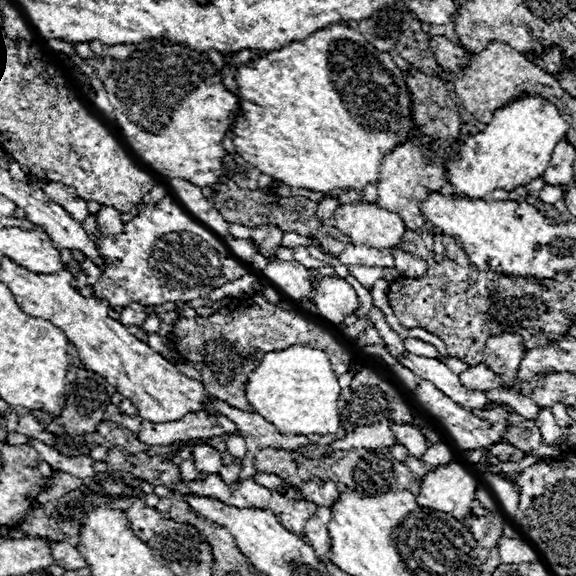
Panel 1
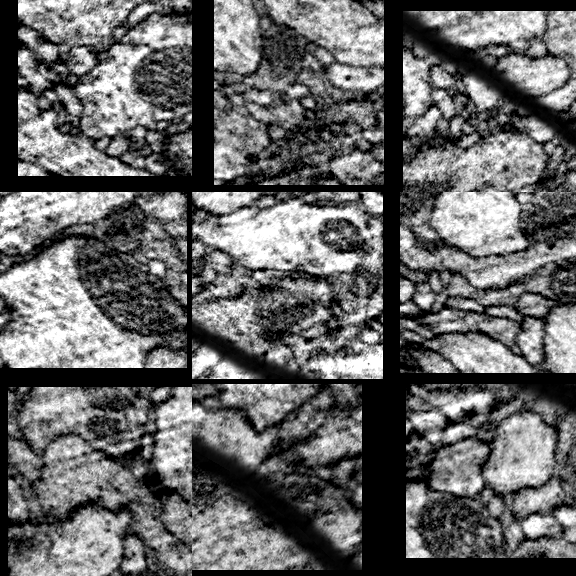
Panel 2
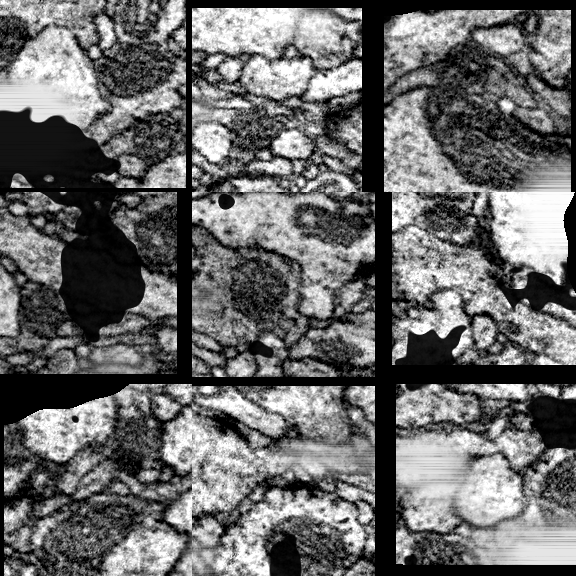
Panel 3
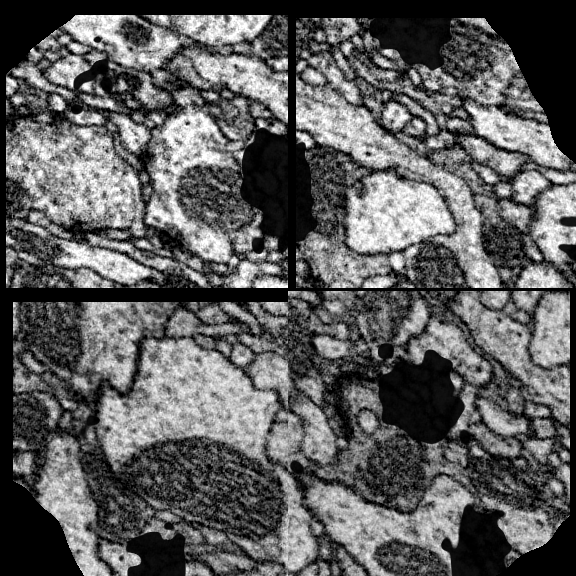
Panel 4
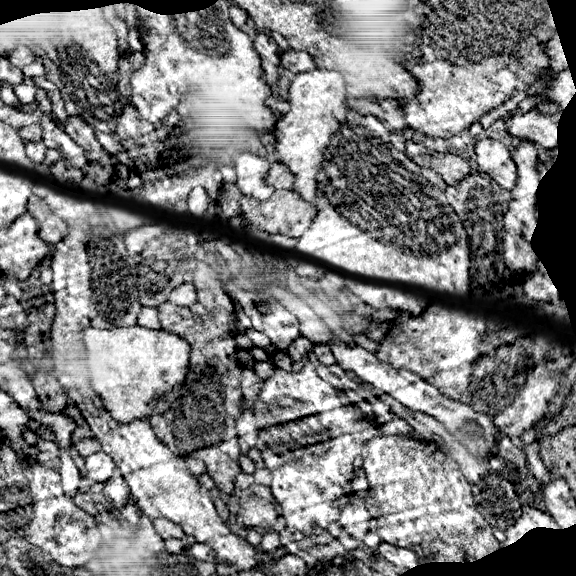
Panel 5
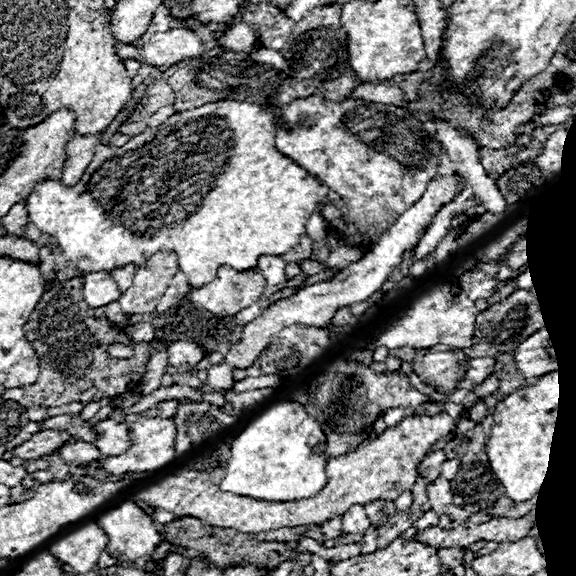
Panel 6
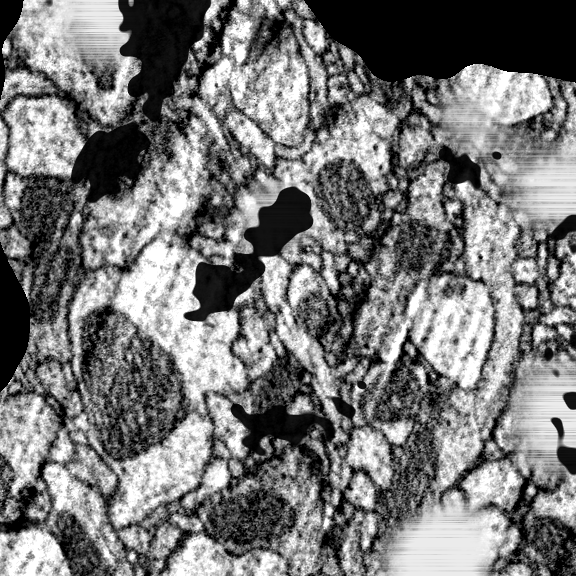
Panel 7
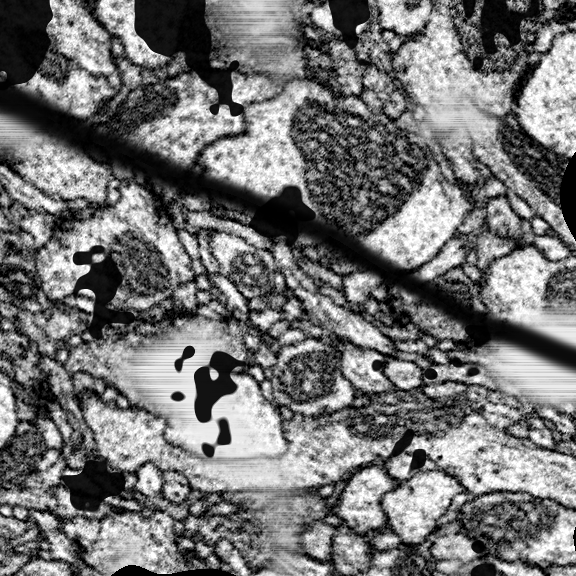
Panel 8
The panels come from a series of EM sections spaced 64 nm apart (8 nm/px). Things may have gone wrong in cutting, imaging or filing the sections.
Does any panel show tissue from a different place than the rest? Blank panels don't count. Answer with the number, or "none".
none

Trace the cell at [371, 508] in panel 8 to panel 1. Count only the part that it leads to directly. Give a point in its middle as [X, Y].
[453, 488]

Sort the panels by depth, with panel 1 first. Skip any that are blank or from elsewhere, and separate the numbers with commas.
1, 2, 3, 4, 5, 6, 7, 8

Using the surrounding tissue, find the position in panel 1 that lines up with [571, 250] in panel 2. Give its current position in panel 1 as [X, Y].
[378, 443]

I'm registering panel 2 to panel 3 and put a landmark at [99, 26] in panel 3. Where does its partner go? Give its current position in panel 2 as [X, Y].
[529, 191]

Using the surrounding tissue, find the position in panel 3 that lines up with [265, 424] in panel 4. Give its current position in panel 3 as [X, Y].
[291, 41]

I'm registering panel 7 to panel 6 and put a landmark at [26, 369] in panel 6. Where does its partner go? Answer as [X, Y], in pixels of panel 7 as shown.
[271, 564]

